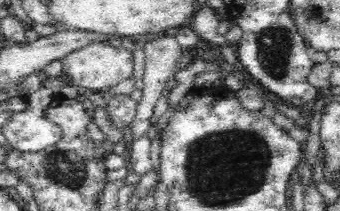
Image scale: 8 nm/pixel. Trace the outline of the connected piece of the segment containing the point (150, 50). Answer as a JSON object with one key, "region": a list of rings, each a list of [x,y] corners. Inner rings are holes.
{"region":[[[160,33],[144,36],[141,39],[141,44],[145,48],[145,69],[142,81],[144,82],[141,89],[141,99],[136,104],[136,113],[133,121],[130,123],[128,129],[131,135],[131,141],[139,141],[141,137],[147,136],[147,131],[151,127],[151,117],[153,117],[153,109],[160,101],[166,97],[166,83],[167,79],[174,75],[174,69],[177,68],[179,59],[184,56],[183,48],[177,43],[175,36],[170,33]]]}

